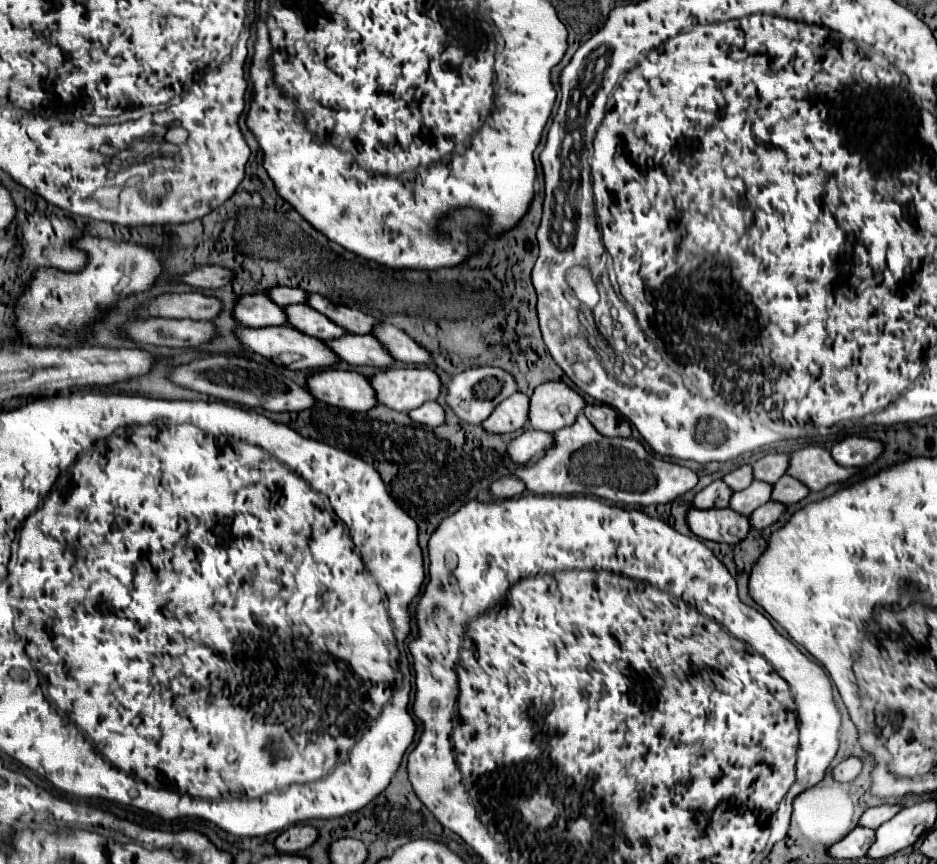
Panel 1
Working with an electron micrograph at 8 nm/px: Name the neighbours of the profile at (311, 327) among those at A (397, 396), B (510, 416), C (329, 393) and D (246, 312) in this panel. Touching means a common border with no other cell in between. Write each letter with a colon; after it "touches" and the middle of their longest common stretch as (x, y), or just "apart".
A: apart
B: apart
C: apart
D: touches (286, 315)

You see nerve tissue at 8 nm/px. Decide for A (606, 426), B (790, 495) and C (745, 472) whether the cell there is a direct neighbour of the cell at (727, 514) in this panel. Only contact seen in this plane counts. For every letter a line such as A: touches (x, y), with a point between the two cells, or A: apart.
A: apart
B: apart
C: apart

